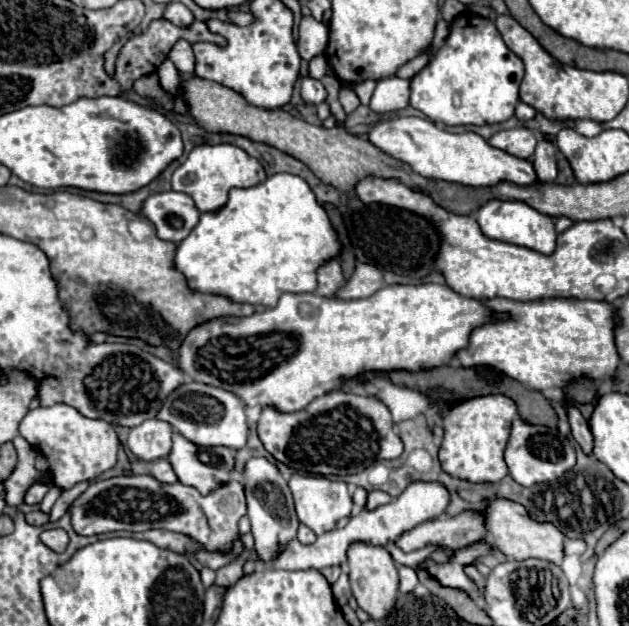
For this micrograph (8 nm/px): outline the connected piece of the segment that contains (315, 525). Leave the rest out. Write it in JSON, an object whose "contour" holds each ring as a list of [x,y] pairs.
{"contour":[[[292,475],[288,485],[294,495],[294,505],[296,505],[296,513],[298,513],[300,523],[308,525],[316,535],[332,531],[342,517],[350,517],[354,503],[352,503],[352,495],[348,491],[348,485],[344,481],[330,481],[326,477]]]}

